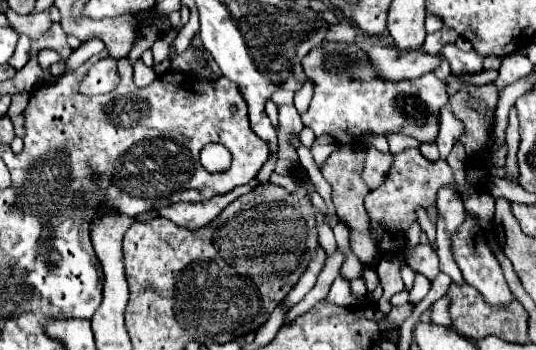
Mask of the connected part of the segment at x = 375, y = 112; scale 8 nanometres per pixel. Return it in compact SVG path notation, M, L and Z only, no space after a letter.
M335 41L315 47L315 51L303 59L303 69L313 83L313 99L301 119L315 135L333 135L337 143L353 143L365 131L375 131L379 135L405 133L423 143L433 143L437 139L439 109L447 105L449 95L447 83L433 73L403 83L387 83L375 79L375 71L371 71L363 47Z

